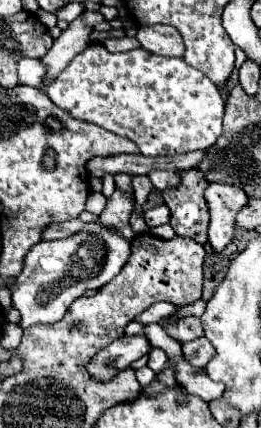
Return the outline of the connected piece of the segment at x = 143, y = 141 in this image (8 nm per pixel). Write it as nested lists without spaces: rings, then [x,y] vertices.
[[[89,44],[51,82],[47,82],[47,66],[39,58],[21,58],[17,74],[19,84],[43,88],[73,118],[127,136],[139,146],[143,156],[175,156],[207,150],[221,134],[225,100],[217,86],[183,58],[165,58],[143,48],[111,54],[103,44]]]

